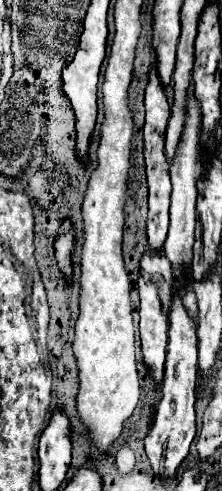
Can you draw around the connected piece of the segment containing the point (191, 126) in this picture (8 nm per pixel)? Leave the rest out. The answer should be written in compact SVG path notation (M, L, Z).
M192 85L188 91L188 119L184 127L184 135L180 139L176 157L170 165L170 177L172 177L172 207L170 207L170 231L168 239L164 243L164 255L172 263L172 273L178 281L178 295L184 307L188 307L188 313L196 321L198 313L198 303L196 303L196 293L192 291L192 275L190 275L190 265L192 265L192 243L194 243L194 225L196 225L196 197L198 197L198 175L202 175L202 167L198 161L198 147L200 147L200 109L196 103L196 97L192 95Z

